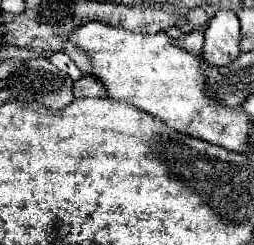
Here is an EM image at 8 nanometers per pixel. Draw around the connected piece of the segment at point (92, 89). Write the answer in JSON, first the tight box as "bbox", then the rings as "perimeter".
{"bbox":[73,75,107,97],"perimeter":[[[83,75],[79,81],[73,83],[75,97],[107,97],[107,89],[99,83],[95,75]]]}

